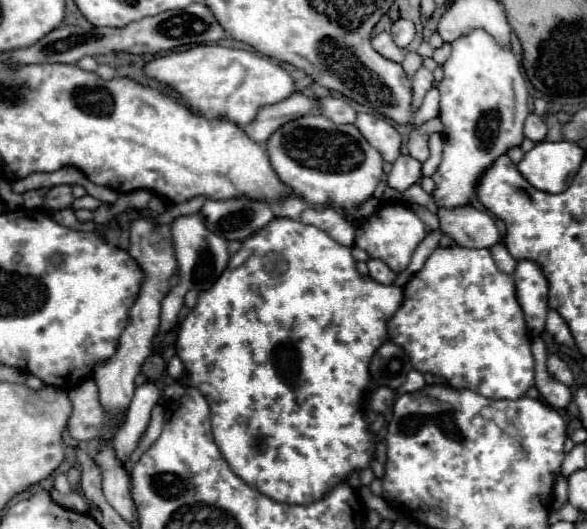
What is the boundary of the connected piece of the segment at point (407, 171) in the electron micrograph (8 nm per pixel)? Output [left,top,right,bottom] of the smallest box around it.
[387,156,421,192]

